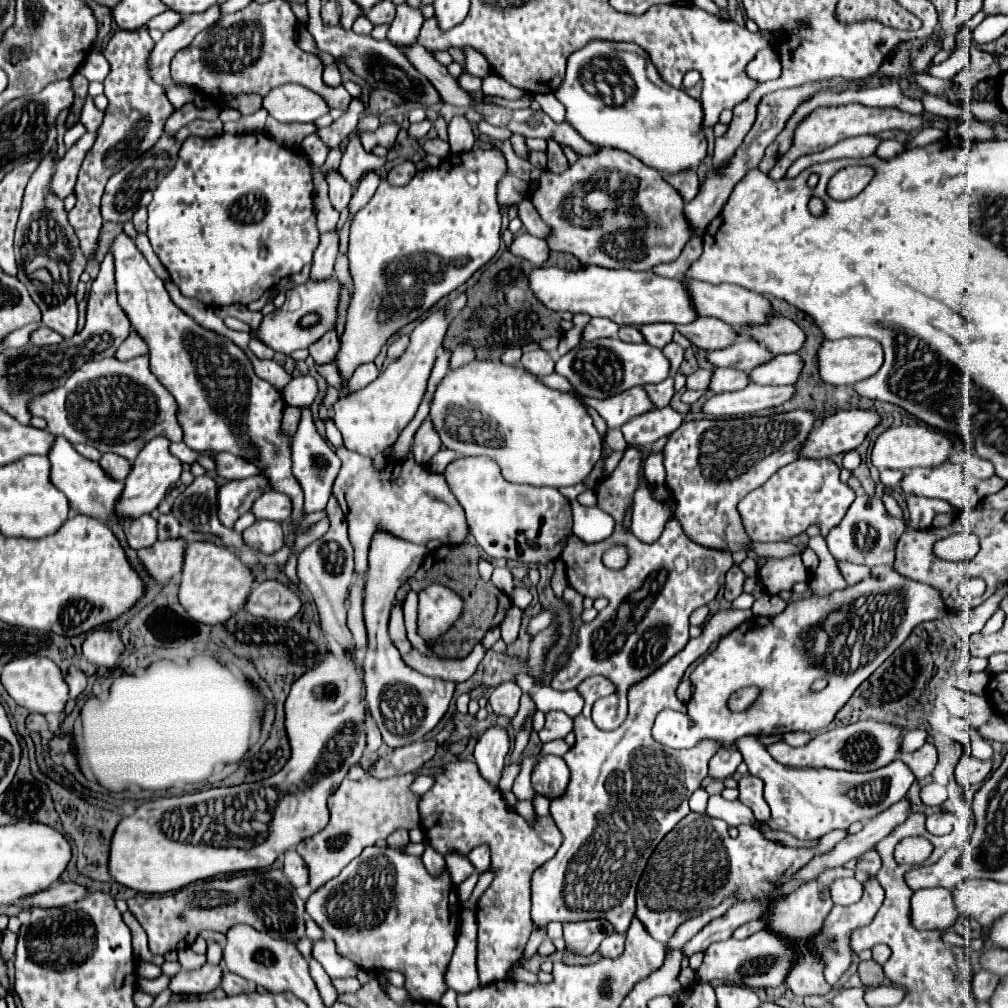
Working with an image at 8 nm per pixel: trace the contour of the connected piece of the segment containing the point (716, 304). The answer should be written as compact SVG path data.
M688 281L688 289L692 293L692 303L694 303L698 315L722 319L724 323L728 323L736 329L740 329L744 325L748 325L748 327L766 325L776 315L772 303L766 297L762 297L760 293L752 293L744 287L738 287L738 285L710 285L710 283L702 283L702 281Z

